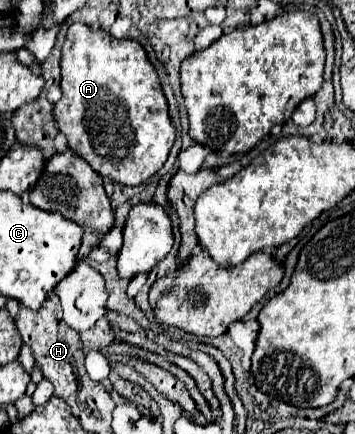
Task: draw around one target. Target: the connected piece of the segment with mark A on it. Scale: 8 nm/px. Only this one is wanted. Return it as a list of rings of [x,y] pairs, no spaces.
[[[81,22],[71,24],[61,50],[61,88],[63,98],[55,104],[59,130],[67,136],[69,148],[75,150],[75,154],[99,176],[109,176],[123,186],[139,186],[165,164],[175,142],[175,126],[169,118],[169,106],[159,76],[137,40],[117,40],[109,32],[91,30]]]

